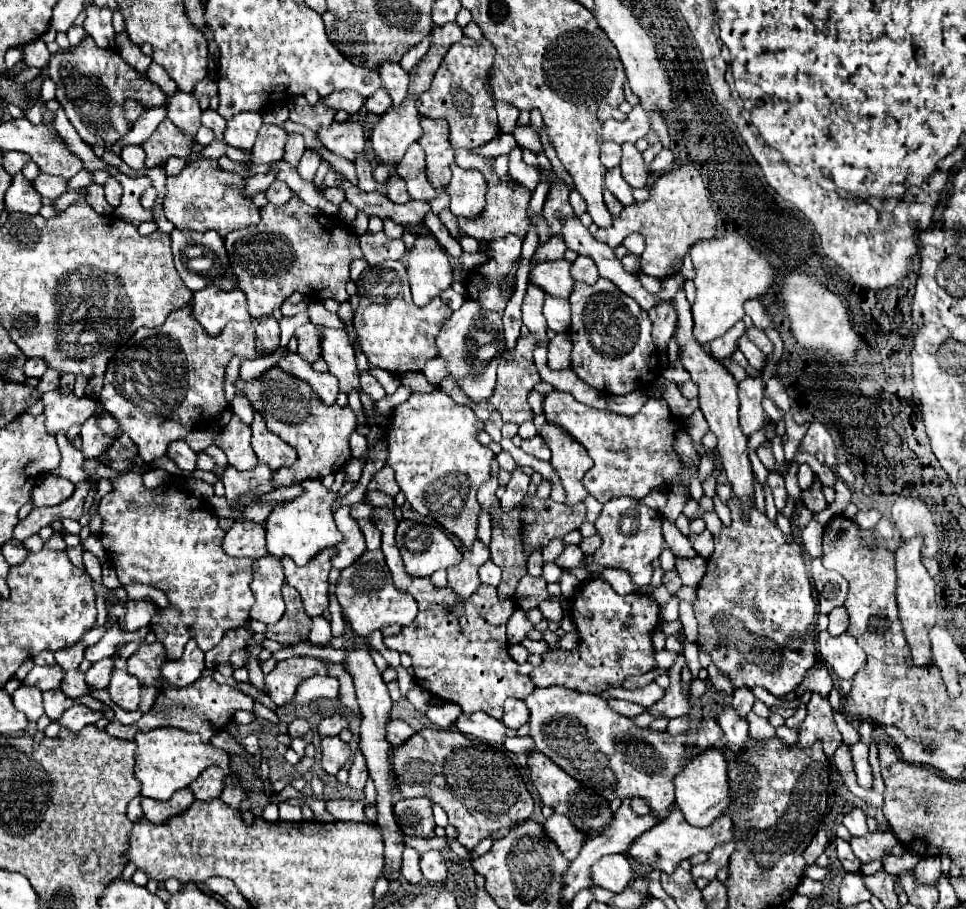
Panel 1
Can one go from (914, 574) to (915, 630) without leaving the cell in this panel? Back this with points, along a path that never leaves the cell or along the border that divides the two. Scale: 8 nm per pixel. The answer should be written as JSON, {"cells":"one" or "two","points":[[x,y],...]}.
{"cells":"one","points":[[922,601]]}

